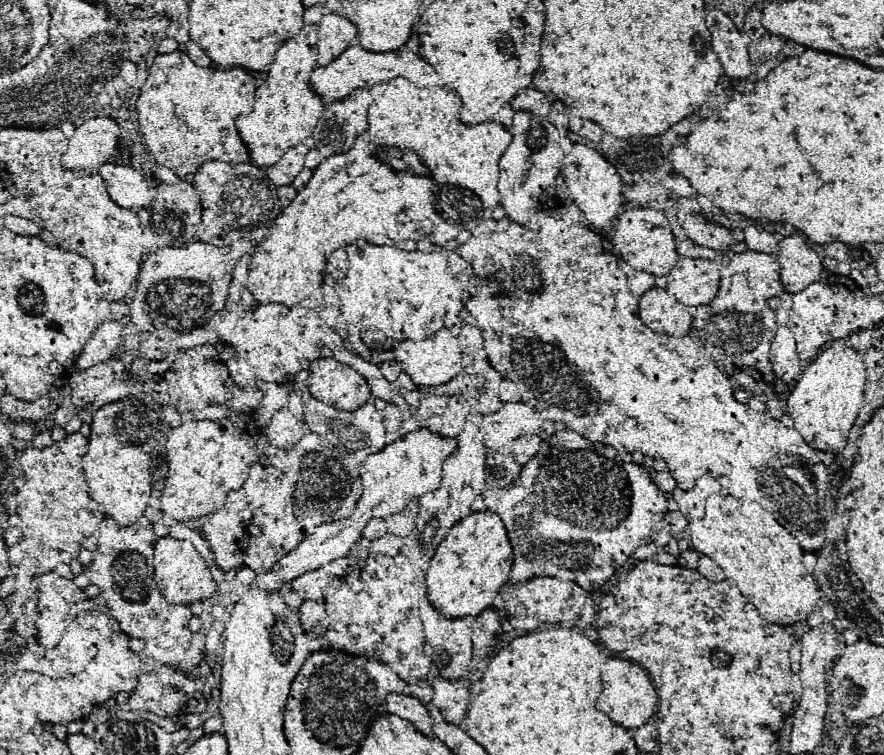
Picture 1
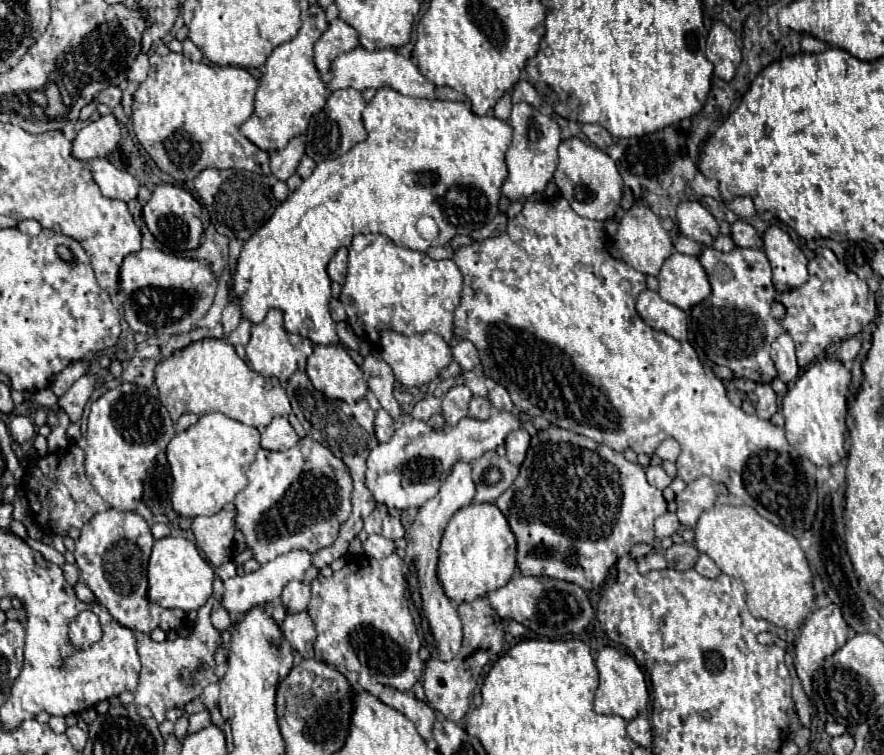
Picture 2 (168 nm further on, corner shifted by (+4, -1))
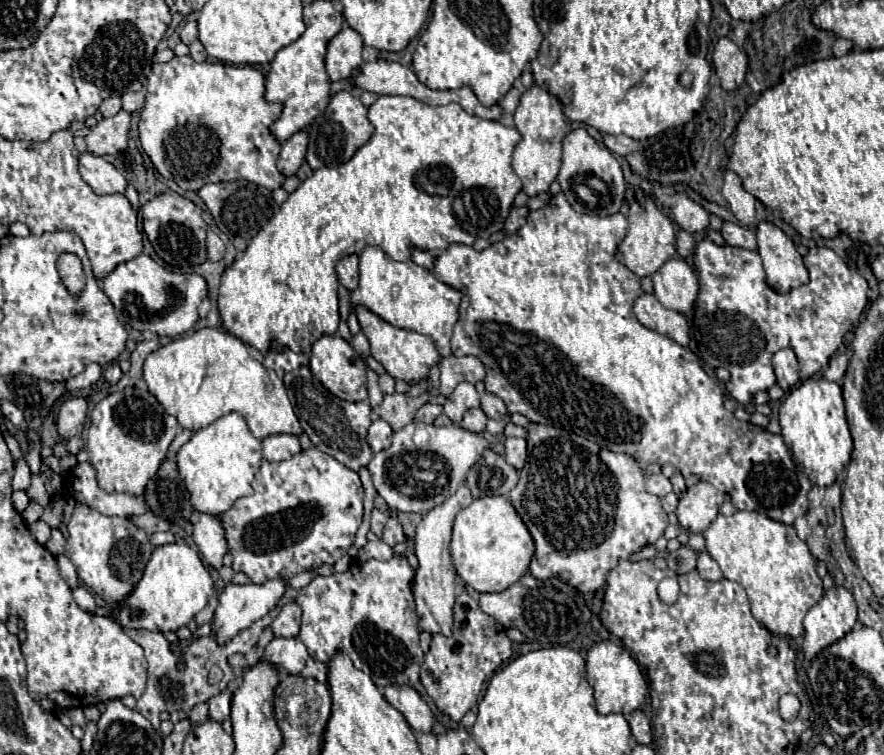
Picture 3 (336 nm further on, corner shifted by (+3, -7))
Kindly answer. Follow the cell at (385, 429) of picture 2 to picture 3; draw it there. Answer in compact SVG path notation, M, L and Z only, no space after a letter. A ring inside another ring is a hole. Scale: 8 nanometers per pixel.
M381 418L375 420L375 422L371 424L371 428L369 428L369 436L367 436L371 450L373 450L373 452L381 452L381 450L389 448L389 444L391 444L391 436L393 436L391 426L389 426L385 420L381 420Z

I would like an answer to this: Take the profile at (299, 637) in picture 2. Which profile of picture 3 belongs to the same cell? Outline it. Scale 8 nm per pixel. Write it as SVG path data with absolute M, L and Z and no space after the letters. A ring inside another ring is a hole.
M297 636L273 638L261 656L261 660L267 660L275 666L283 666L289 674L299 674L305 668L307 658L309 658L309 652Z

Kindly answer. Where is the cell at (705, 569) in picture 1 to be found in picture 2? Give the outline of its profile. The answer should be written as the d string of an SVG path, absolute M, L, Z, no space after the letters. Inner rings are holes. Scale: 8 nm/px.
M700 554L694 570L706 578L718 578L720 576L720 568L712 562L712 558L708 554Z

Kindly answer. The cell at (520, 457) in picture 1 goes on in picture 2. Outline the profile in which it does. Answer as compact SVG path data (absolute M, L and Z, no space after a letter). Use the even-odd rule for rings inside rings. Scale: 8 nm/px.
M522 428L514 430L512 434L508 434L506 438L506 456L512 464L520 466L524 462L524 454L528 450L528 444L530 444L530 434Z

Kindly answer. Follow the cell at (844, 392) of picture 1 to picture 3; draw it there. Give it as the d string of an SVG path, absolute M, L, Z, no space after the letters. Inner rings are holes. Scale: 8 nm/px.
M809 378L795 386L779 408L781 436L789 444L793 460L803 466L803 472L817 486L831 486L847 468L853 440L845 420L841 386L827 378Z

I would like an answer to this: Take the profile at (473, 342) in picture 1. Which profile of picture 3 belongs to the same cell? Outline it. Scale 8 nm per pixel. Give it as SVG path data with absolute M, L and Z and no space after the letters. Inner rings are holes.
M447 356L439 362L441 394L449 396L461 382L479 382L485 378L485 366L475 356Z

